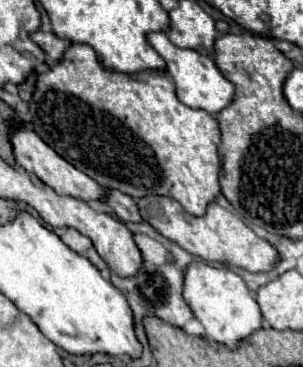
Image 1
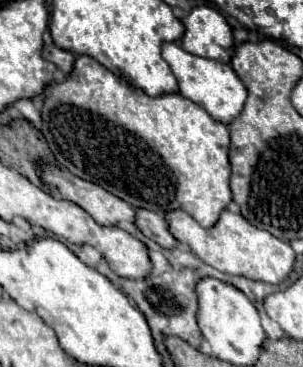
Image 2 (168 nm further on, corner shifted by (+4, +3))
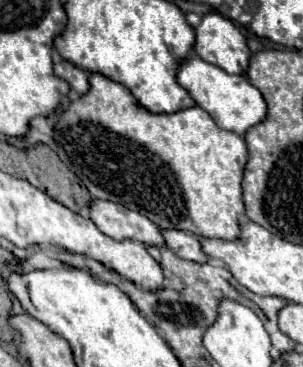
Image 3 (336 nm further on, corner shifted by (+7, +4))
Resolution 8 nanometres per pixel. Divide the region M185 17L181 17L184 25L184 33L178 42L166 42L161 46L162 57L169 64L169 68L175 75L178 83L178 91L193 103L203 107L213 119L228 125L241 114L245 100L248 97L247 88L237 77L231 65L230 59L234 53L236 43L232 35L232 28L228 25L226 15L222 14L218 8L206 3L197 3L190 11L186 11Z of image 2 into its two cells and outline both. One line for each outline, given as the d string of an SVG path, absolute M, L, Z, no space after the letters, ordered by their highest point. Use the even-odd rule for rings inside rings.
M197 3L197 6L186 12L185 17L181 17L184 33L178 39L178 45L195 56L229 63L236 43L234 43L232 28L225 20L226 15L222 14L218 8L206 3Z
M166 42L161 46L162 57L169 64L178 83L178 91L193 103L203 107L213 119L228 125L241 114L248 97L247 88L237 77L229 63L221 63L184 51L178 42Z

